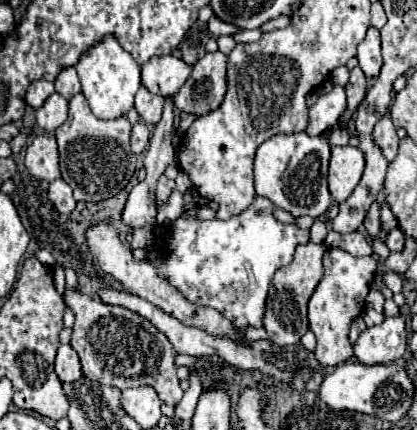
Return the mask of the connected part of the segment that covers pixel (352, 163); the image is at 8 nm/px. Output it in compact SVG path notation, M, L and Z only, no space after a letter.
M334 146L330 156L330 172L328 172L328 186L332 198L342 204L364 172L364 154L352 146Z

